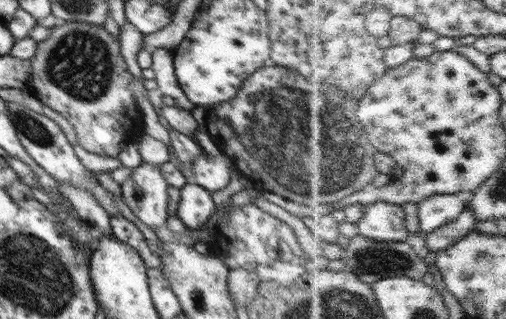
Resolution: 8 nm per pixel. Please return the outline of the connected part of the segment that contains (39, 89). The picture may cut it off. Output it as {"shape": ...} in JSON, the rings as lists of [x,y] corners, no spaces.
{"shape":[[[65,22],[50,30],[46,41],[37,43],[37,51],[31,58],[32,75],[27,90],[43,101],[47,107],[66,117],[75,128],[77,143],[86,151],[103,157],[117,157],[126,138],[134,138],[144,131],[143,119],[136,97],[130,91],[132,74],[121,55],[118,38],[111,37],[104,29],[87,22]]]}

